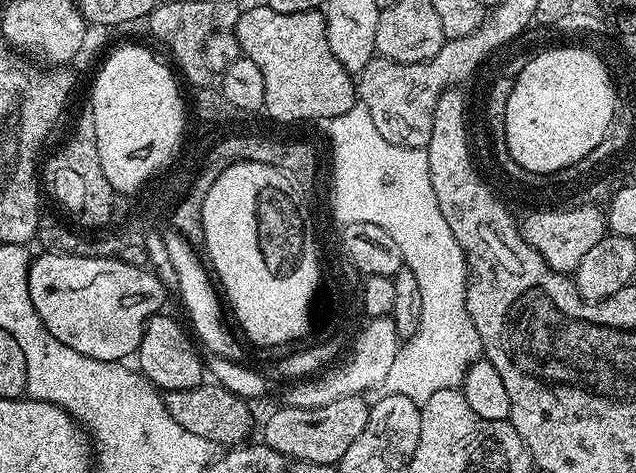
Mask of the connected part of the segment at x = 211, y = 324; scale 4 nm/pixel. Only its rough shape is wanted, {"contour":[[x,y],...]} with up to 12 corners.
{"contour":[[181,235],[166,253],[191,330],[209,354],[241,362],[211,274]]}

